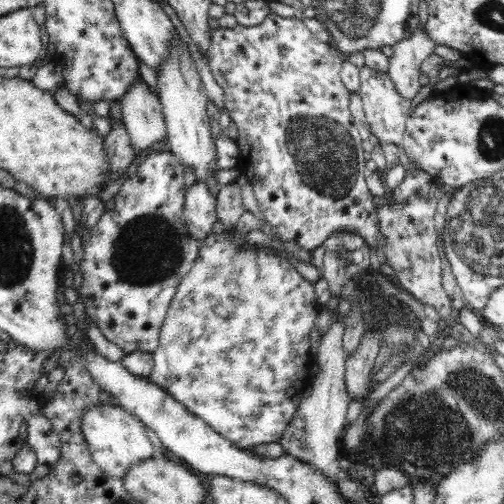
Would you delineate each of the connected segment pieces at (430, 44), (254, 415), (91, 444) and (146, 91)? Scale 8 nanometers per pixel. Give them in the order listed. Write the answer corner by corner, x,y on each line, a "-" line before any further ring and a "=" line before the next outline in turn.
419,24
416,30
408,33
393,44
394,53
389,58
387,73
401,96
412,100
422,87
418,83
422,63
434,53
437,44
424,25
=
226,232
210,233
203,241
199,241
197,259
190,272
178,284
174,300
172,300
165,322
161,326
158,348
151,353
153,367
148,377
150,381
172,396
176,402
182,404
191,414
206,422
206,425
214,430
214,433
226,438
238,449
246,450
251,446
278,442
278,438
282,436
282,432
286,430
288,422
296,412
297,406
302,399
301,395
307,390
314,374
314,360
310,352
310,348
312,348
310,332
315,326
316,317
321,312
321,306
316,297
316,282
304,279
302,274
290,265
286,259
276,255
268,255
268,253
264,253
259,249
242,252
243,245
252,244
230,240
229,235
=
98,399
94,404
88,405
82,411
80,429
93,462
110,478
115,478
118,484
132,464
146,460
153,454
152,444
145,432
145,422
124,410
120,404
112,405
=
141,77
134,80
124,92
121,114
126,129
130,133
136,153
144,155
145,149
166,136
162,107
158,96

